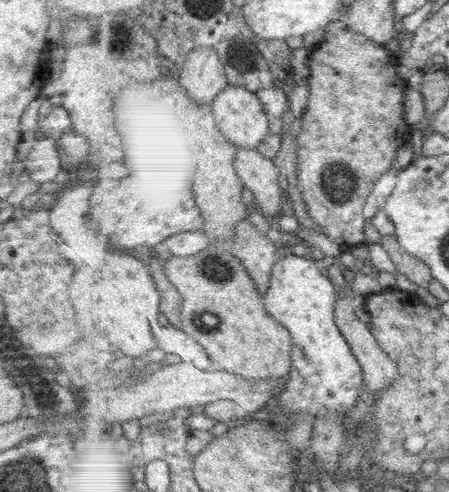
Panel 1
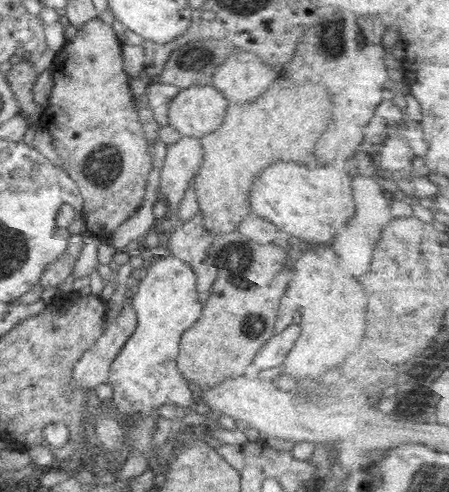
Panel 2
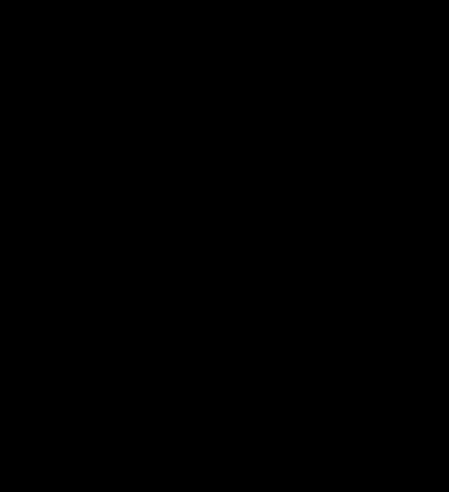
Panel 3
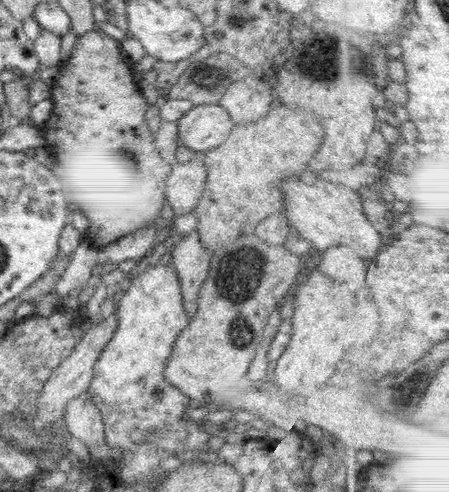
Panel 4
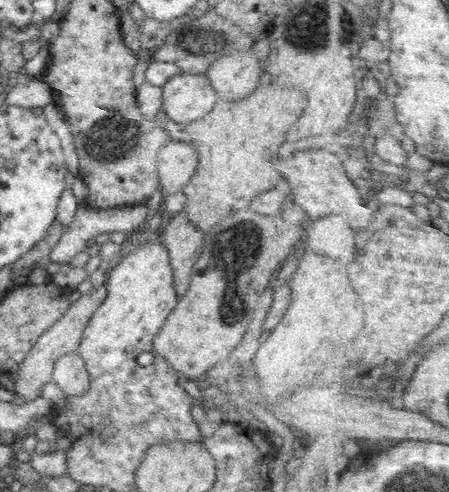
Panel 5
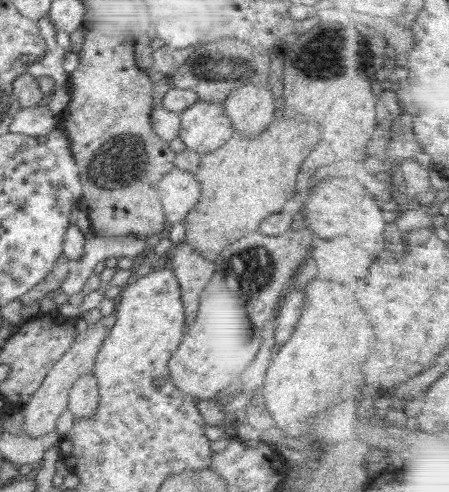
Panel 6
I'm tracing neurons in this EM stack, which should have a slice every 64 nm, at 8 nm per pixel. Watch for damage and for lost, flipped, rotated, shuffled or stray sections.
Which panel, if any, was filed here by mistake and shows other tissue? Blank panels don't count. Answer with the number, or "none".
none

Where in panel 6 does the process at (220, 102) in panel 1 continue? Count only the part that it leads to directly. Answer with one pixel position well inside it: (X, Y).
(204, 127)

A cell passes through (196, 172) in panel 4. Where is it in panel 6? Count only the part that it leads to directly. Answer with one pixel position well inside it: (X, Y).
(179, 192)

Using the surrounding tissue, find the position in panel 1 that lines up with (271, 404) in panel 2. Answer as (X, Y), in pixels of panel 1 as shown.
(165, 385)

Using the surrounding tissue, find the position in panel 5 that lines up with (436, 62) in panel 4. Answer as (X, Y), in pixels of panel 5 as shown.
(421, 22)

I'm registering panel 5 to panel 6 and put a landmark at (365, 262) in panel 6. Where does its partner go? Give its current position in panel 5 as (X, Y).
(357, 242)

